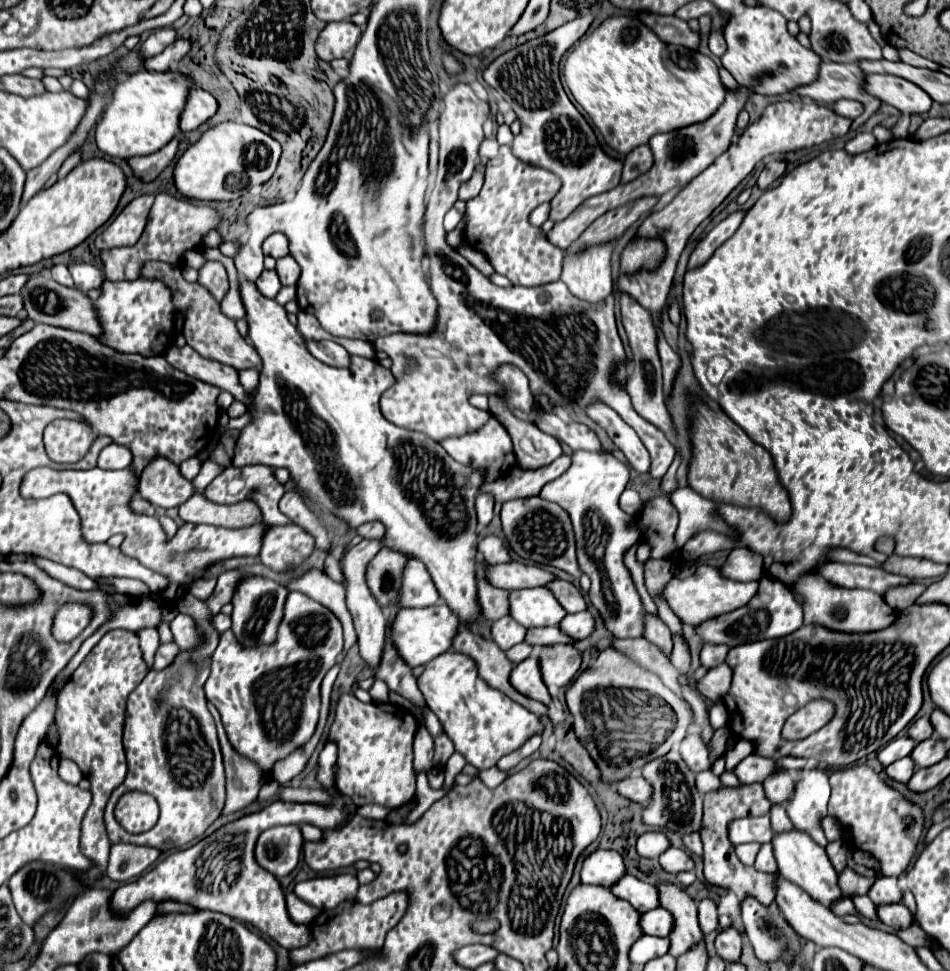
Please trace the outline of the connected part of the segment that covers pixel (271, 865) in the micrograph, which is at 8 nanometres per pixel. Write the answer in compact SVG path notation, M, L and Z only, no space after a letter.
M276 826L260 834L256 842L256 860L276 878L290 874L300 856L302 834L296 826Z

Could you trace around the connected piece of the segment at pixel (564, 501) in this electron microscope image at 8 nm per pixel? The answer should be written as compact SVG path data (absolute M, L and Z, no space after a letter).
M574 452L570 468L548 482L540 496L562 506L574 524L578 564L584 574L590 576L590 602L602 614L606 628L616 638L638 638L642 636L644 608L630 570L624 564L624 554L640 540L640 526L634 516L620 510L618 498L628 484L628 468L616 460L610 452Z

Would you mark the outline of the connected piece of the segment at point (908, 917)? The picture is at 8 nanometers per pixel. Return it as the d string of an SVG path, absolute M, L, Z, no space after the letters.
M886 904L878 908L878 918L892 930L904 930L914 924L914 914L904 904Z

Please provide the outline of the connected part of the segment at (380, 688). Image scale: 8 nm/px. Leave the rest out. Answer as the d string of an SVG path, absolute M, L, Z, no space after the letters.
M376 680L374 686L368 692L370 692L370 696L372 696L374 702L388 702L388 692L390 690L388 690L388 686L382 680Z

